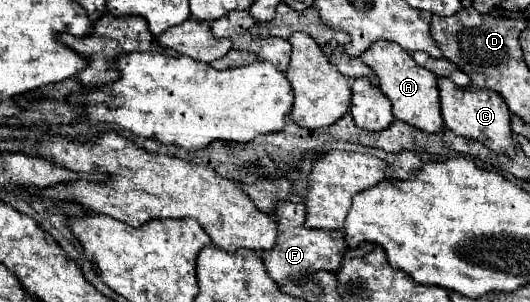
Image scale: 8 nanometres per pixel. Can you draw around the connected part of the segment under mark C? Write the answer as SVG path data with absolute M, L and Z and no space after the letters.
M450 78L438 80L440 88L440 102L442 102L442 118L446 128L450 128L454 134L478 140L484 146L488 146L496 154L508 154L514 156L514 136L510 130L510 110L502 96L498 96L492 90L480 90L470 86L468 90L458 90Z

